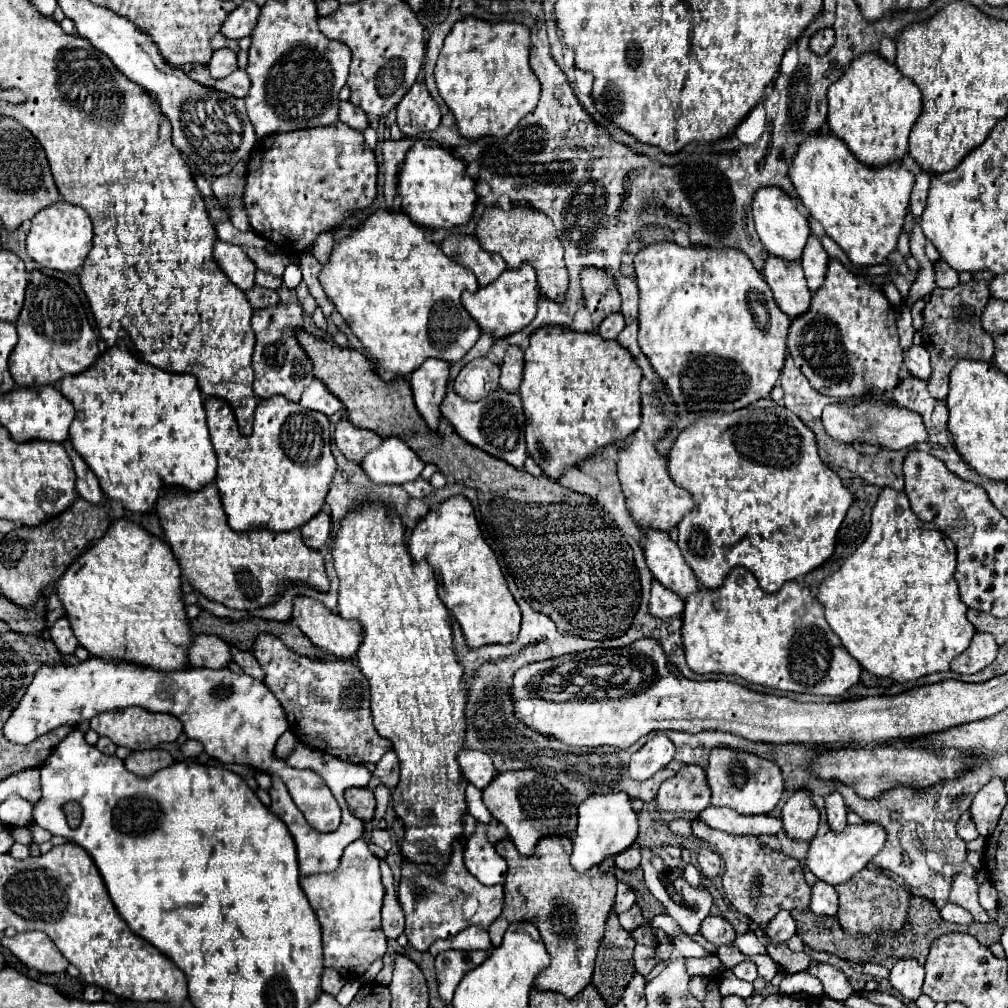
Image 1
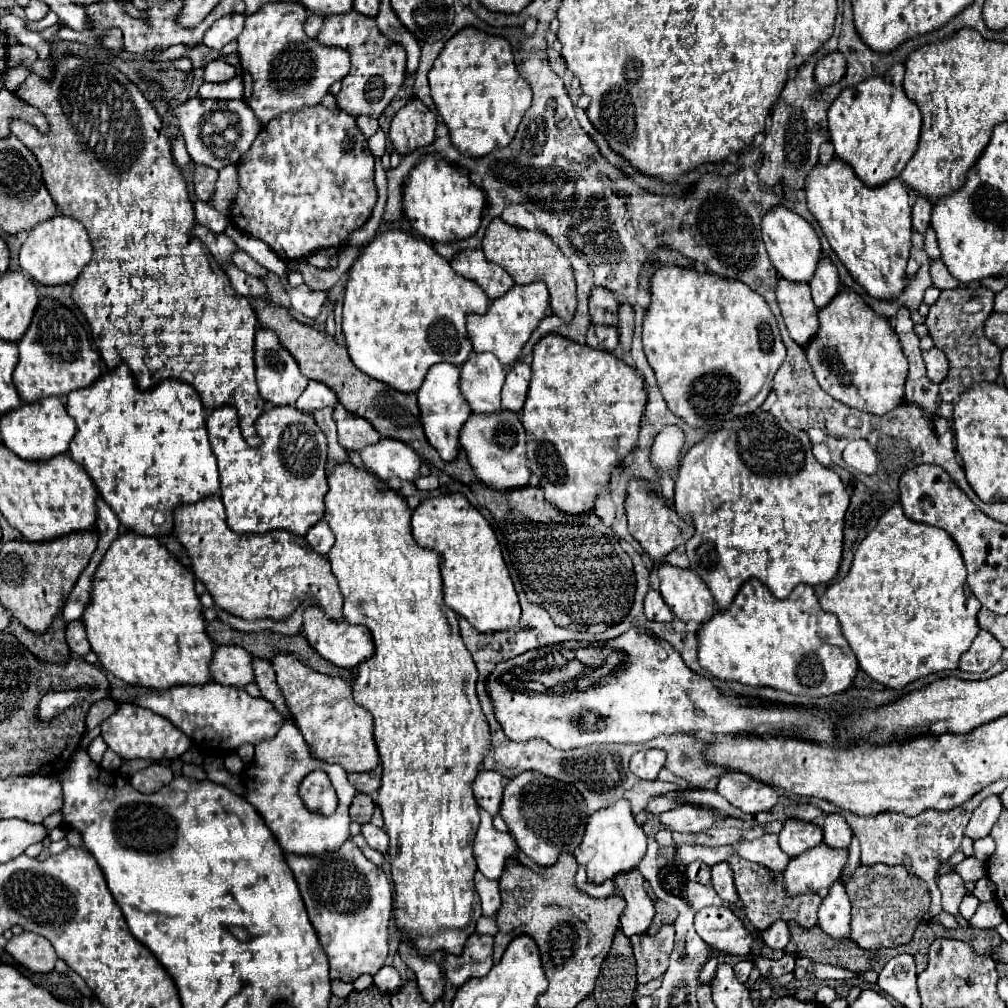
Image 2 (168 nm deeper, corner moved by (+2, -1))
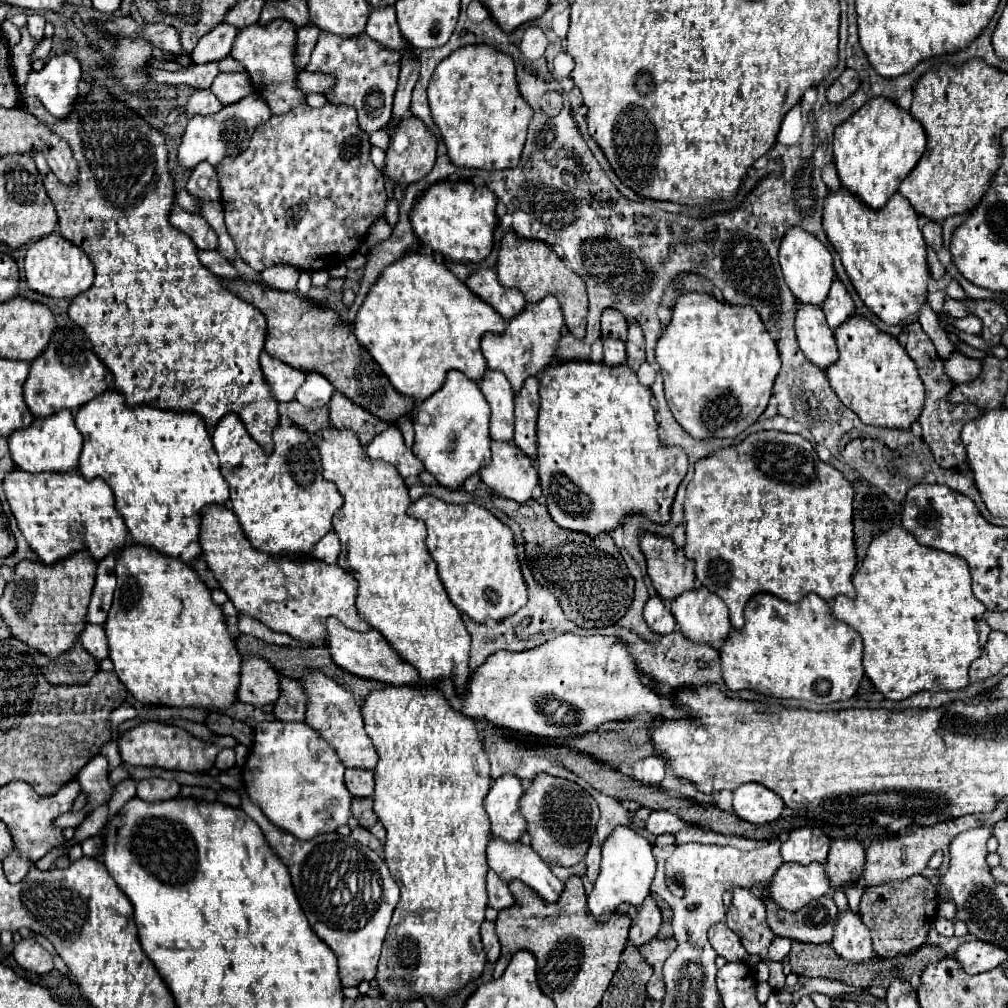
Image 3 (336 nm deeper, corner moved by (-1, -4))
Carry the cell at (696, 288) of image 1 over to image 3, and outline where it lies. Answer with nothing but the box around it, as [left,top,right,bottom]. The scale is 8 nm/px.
[657,292,781,440]

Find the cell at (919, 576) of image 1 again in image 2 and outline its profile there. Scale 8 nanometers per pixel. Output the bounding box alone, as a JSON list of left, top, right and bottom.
[820,503,980,689]

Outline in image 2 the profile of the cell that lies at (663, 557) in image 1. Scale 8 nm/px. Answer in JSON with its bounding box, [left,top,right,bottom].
[654,561,714,623]

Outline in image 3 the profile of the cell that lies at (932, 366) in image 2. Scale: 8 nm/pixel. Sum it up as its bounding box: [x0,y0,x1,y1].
[945,352,983,384]

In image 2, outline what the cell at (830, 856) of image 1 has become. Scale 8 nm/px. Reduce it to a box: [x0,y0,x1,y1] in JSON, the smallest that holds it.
[784,843,848,895]

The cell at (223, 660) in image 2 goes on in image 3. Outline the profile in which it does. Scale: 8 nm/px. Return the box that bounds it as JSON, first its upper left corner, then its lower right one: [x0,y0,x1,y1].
[239,658,279,706]

